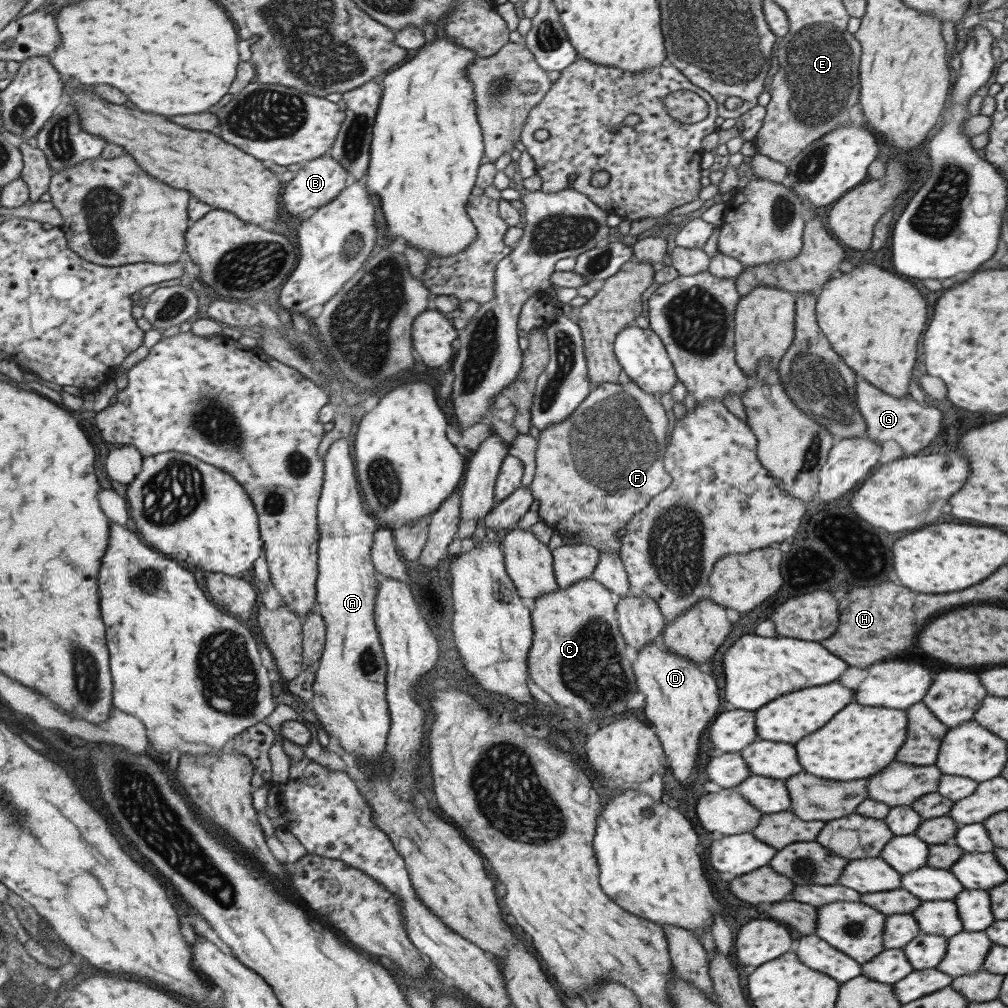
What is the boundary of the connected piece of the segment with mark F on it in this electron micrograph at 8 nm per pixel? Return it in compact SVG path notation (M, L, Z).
M631 380L625 385L601 383L590 389L571 414L539 432L534 453L535 474L528 487L540 520L553 531L561 530L557 526L557 516L563 518L559 508L567 506L567 510L571 510L571 506L577 506L577 526L581 524L581 518L585 522L589 518L589 528L571 528L574 543L593 545L599 553L618 551L621 542L618 541L617 530L624 528L633 514L671 483L671 477L661 464L661 432L665 430L665 424L667 418L661 410L658 396L643 391Z

